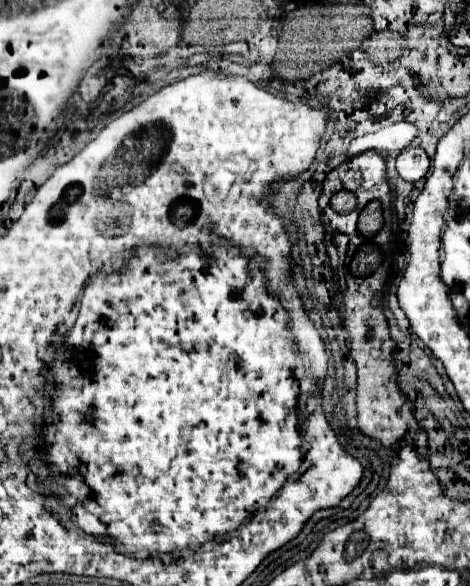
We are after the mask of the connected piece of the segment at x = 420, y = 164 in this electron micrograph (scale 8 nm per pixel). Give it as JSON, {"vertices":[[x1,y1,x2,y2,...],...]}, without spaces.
{"vertices":[[405,148,397,156,397,172,407,182,421,180,429,170,429,156,423,148]]}

